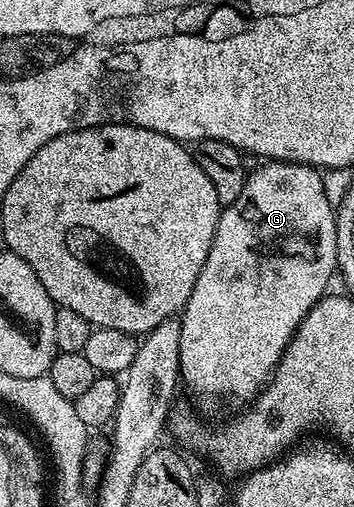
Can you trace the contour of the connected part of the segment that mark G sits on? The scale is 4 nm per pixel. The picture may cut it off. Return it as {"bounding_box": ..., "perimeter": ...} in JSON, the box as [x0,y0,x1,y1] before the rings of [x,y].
{"bounding_box":[180,162,337,403],"perimeter":[[[265,162],[255,172],[249,174],[244,183],[242,194],[220,212],[218,229],[214,233],[214,241],[210,245],[210,253],[206,256],[206,265],[202,265],[202,273],[198,273],[198,281],[194,281],[194,289],[186,301],[180,320],[180,383],[192,395],[205,399],[208,403],[244,403],[255,400],[264,390],[272,373],[280,364],[284,350],[290,345],[294,333],[300,328],[300,322],[310,313],[310,309],[319,299],[323,299],[329,290],[328,282],[337,274],[336,265],[336,213],[337,208],[326,199],[323,189],[323,174],[315,167],[304,163]]]}

